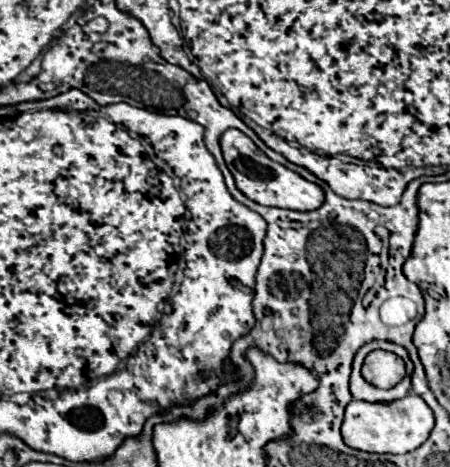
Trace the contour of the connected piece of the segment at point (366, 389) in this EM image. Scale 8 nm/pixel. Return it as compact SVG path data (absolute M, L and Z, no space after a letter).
M370 340L366 342L356 354L354 354L354 360L352 360L352 374L350 374L350 394L356 398L356 400L364 400L364 402L384 402L384 404L390 404L398 398L404 398L408 392L410 392L410 376L406 376L398 386L390 388L390 390L378 390L374 388L372 384L368 384L362 374L360 374L360 368L362 368L362 362L366 358L368 352L372 350L390 350L390 352L396 352L398 356L402 358L410 358L408 356L408 350L404 346L398 346L394 342L386 342L386 340Z

